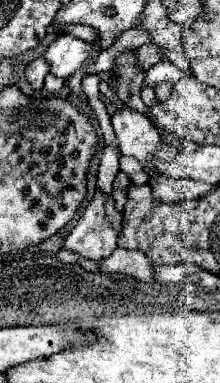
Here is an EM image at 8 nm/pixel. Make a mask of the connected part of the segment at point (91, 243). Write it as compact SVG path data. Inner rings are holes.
M96 190L78 224L62 242L62 248L88 260L102 260L116 250L122 220L122 214L114 208L114 198Z

